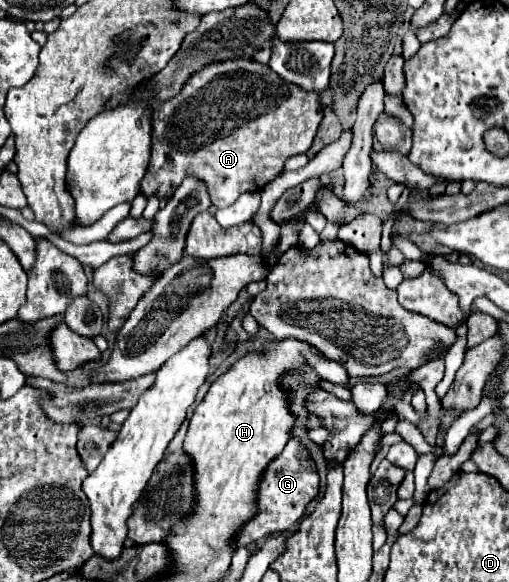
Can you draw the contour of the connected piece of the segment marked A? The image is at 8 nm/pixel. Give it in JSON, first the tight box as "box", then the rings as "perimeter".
{"box":[140,57,324,209],"perimeter":[[[246,57],[206,65],[192,73],[192,79],[186,81],[180,95],[172,101],[152,101],[152,109],[152,153],[148,173],[144,175],[144,181],[140,181],[140,193],[146,199],[152,195],[168,199],[176,193],[184,177],[196,177],[206,183],[210,201],[218,209],[232,205],[242,193],[262,191],[282,173],[286,159],[308,153],[324,117],[318,93],[308,93],[278,77],[268,65]]]}

